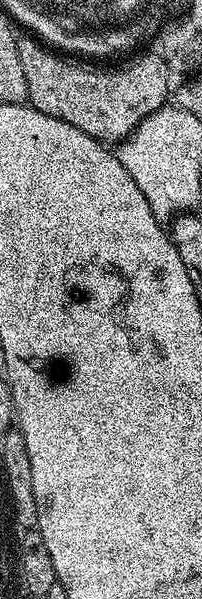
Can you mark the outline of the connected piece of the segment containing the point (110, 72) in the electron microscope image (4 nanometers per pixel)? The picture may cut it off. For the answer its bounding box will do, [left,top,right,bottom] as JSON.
[19,38,173,142]

